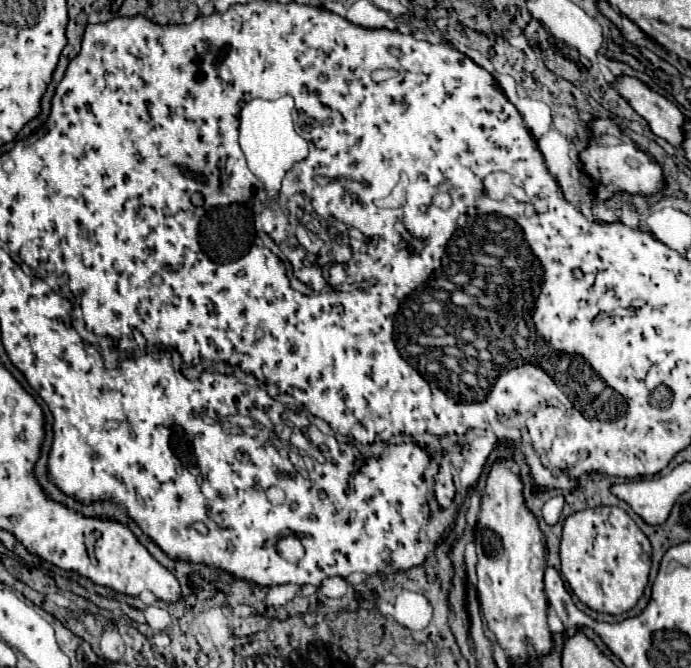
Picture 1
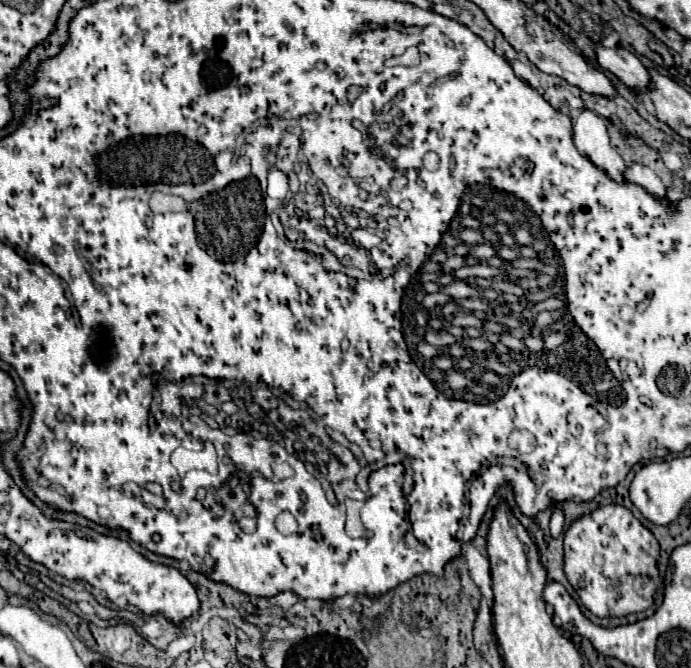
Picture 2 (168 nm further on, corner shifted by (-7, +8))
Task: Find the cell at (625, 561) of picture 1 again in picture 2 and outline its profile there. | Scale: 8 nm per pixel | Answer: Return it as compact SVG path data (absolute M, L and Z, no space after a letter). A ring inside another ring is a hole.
M606 504L590 514L574 520L564 534L564 572L570 584L576 588L582 604L596 616L626 616L632 612L642 612L652 606L652 600L636 594L634 580L638 574L648 574L652 580L658 578L658 556L660 546L654 534L642 526L642 522L620 504Z

